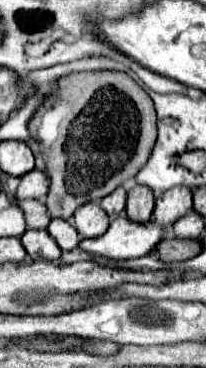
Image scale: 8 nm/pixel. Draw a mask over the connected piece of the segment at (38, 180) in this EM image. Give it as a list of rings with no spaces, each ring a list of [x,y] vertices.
[[[31,170],[21,178],[21,184],[17,188],[17,200],[25,198],[43,198],[49,190],[49,178],[43,170]]]

